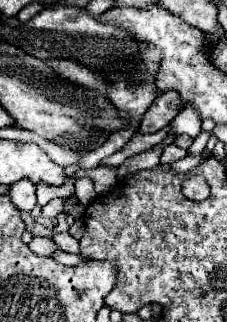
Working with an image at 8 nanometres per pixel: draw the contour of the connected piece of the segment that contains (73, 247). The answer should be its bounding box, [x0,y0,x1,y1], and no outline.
[53,232,79,254]

